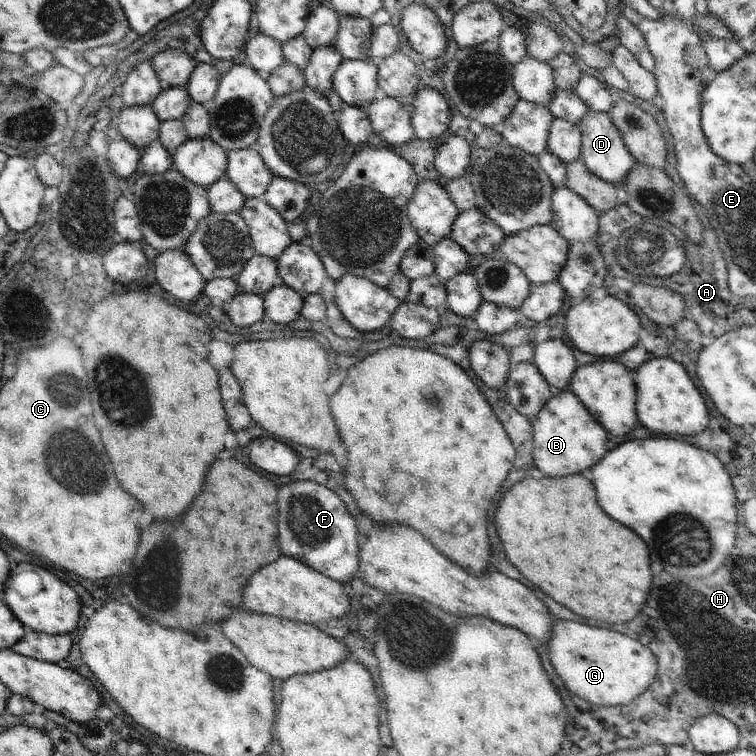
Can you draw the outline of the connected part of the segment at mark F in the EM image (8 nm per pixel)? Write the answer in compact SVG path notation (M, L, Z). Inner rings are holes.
M294 482L284 486L278 492L278 542L280 542L280 552L284 556L296 558L302 564L326 574L332 580L338 580L348 585L348 582L357 576L359 566L359 554L362 545L362 537L359 534L354 518L346 512L344 502L338 498L338 494L334 494L332 490L328 490L326 486L322 486L318 482Z

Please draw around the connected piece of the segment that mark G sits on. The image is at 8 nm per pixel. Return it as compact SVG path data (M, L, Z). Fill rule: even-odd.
M557 620L547 644L550 644L550 660L558 676L568 686L568 690L592 704L600 704L604 707L626 705L648 690L648 686L654 682L658 672L658 659L650 648L642 646L641 642L636 642L625 634L616 632L612 627L594 627L578 622Z

